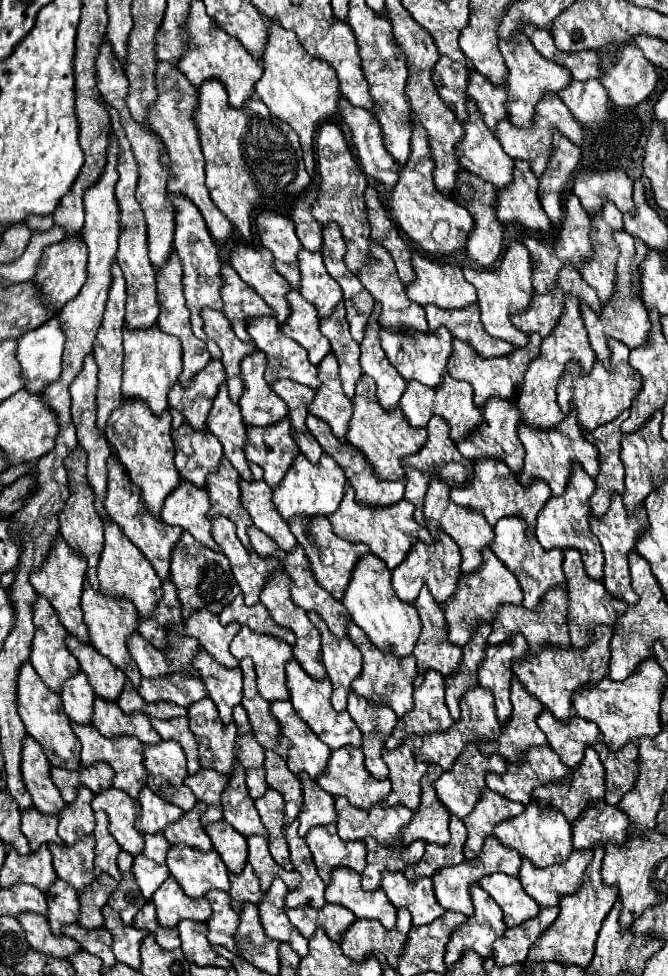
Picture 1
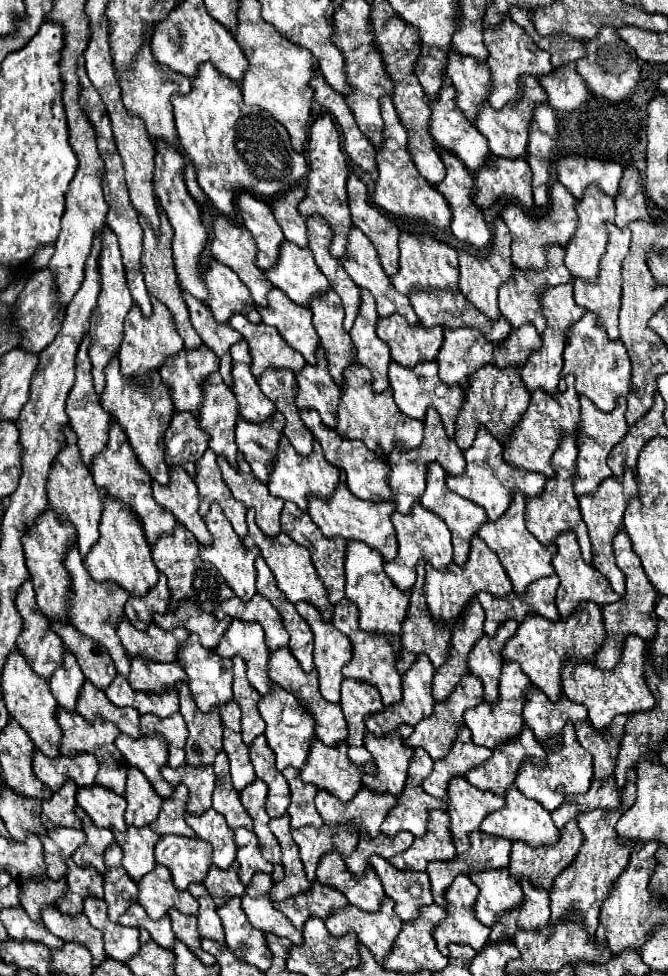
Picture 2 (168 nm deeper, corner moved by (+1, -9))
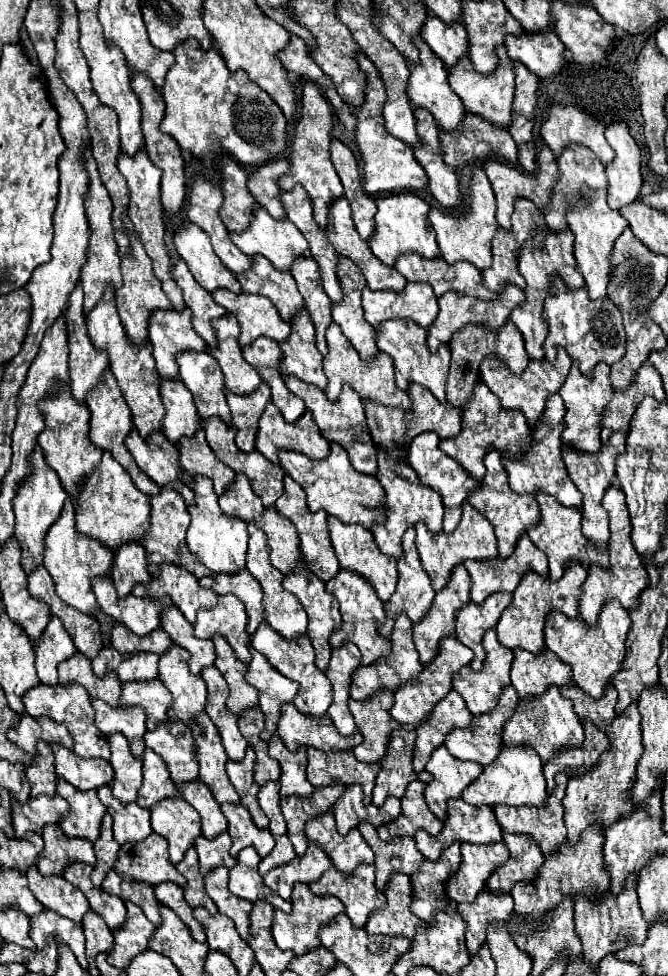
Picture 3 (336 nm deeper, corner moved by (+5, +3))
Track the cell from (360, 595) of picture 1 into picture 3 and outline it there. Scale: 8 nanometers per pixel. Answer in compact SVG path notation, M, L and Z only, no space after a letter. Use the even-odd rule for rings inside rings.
M327 517L327 523L329 523L331 545L335 549L335 555L337 555L339 563L341 563L341 567L363 575L373 585L379 599L387 601L393 595L395 585L397 585L397 561L379 551L379 547L375 545L373 533L369 529L363 529L361 525L345 525L337 517Z

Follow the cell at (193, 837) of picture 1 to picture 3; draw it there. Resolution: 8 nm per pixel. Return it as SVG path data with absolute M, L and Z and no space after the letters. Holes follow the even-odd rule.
M145 749L143 751L143 785L139 789L137 805L153 807L163 797L179 797L179 789L171 781L165 761L151 749Z

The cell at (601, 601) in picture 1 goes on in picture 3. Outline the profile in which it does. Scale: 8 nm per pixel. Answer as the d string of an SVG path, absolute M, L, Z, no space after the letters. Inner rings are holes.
M535 493L535 499L539 503L539 511L541 511L541 517L537 521L537 525L533 525L527 535L531 537L531 541L543 551L547 553L547 559L549 559L549 577L553 581L559 581L561 575L563 575L563 569L565 569L565 563L569 559L579 559L583 565L589 565L589 563L597 563L601 567L607 567L609 565L609 555L607 551L599 553L599 549L595 549L595 545L591 545L591 541L587 541L587 537L583 537L581 533L581 513L579 509L575 507L565 507L565 505L559 505L559 501L555 501L555 497L551 495L545 495L545 493Z

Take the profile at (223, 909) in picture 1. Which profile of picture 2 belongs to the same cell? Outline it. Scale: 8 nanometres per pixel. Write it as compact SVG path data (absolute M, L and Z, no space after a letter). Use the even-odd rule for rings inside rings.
M189 885L189 893L199 901L199 933L203 939L211 939L217 943L225 943L225 933L223 933L223 925L221 919L217 915L217 907L211 899L211 895L207 893L205 885Z

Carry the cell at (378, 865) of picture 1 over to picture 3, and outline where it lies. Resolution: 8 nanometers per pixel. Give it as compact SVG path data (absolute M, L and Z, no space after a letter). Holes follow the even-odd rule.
M349 785L339 801L333 805L333 817L337 821L337 829L341 835L347 835L349 829L357 827L361 821L369 821L371 825L379 827L383 823L393 821L401 813L401 801L397 797L389 797L383 809L363 803L359 785Z

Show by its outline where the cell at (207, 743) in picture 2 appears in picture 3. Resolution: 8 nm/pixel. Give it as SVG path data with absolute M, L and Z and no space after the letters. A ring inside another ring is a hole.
M171 643L171 647L159 657L159 681L171 691L173 701L169 707L169 717L189 723L197 713L205 711L207 685L201 677L195 677L187 665L189 653Z

